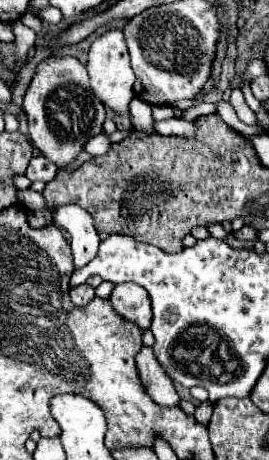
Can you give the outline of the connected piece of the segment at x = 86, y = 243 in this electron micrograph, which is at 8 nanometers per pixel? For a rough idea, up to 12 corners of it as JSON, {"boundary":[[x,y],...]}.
{"boundary":[[69,204],[53,212],[53,222],[71,234],[75,268],[97,254],[91,214]]}

